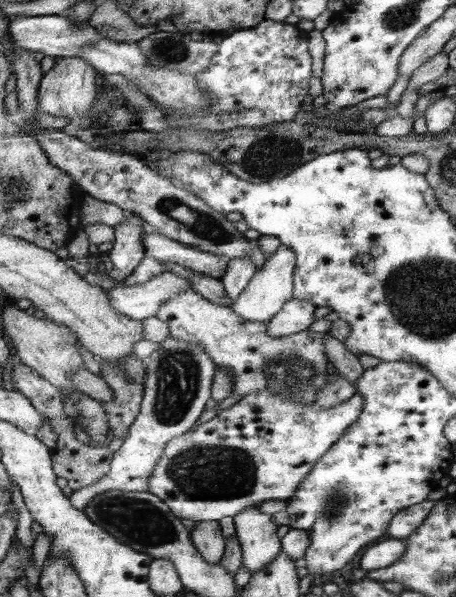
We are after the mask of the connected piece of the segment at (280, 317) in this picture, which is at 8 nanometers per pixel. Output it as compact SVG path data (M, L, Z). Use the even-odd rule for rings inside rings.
M293 298L287 301L282 311L279 312L277 316L273 317L273 319L269 320L266 323L267 333L271 334L273 337L285 337L306 330L307 328L309 328L311 323L316 320L313 317L313 312L315 311L315 309L316 307L313 304L310 304L305 300Z

